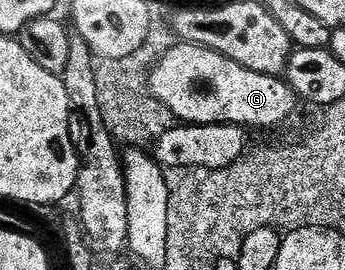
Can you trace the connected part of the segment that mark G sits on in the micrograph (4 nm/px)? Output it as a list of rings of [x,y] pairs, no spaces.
[[[177,42],[150,71],[150,94],[177,120],[188,125],[229,123],[231,127],[280,127],[296,111],[298,100],[283,78],[254,73],[222,53],[200,47],[197,43]]]

